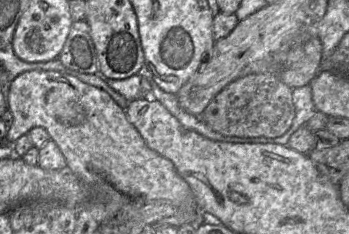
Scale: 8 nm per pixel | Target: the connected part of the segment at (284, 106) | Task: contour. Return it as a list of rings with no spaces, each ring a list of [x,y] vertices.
[[[249,74],[229,83],[197,117],[224,136],[276,138],[290,128],[295,117],[292,89],[278,75]]]

